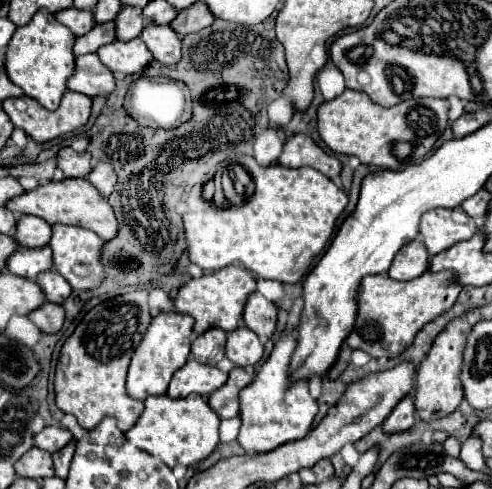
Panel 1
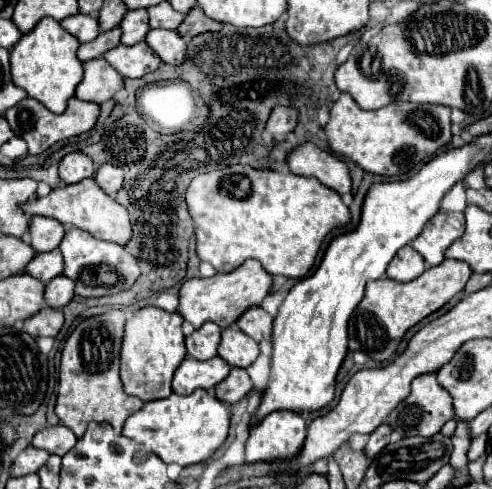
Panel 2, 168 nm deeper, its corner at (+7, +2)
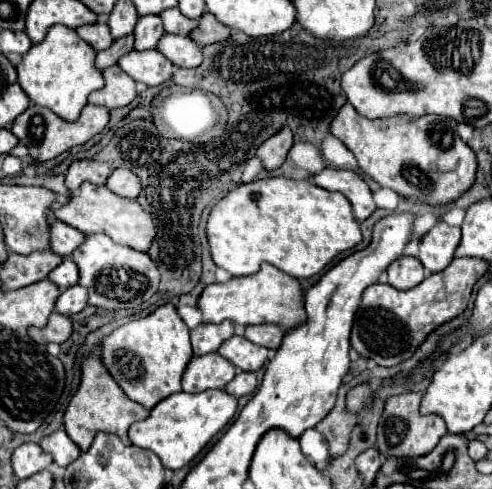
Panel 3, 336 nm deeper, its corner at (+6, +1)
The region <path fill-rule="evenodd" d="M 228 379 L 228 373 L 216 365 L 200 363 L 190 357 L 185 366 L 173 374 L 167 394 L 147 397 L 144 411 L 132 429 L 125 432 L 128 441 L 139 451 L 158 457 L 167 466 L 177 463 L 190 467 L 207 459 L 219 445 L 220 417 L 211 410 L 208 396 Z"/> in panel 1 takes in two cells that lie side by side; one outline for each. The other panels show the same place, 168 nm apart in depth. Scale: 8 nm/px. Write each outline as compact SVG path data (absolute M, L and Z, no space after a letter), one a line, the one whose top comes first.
M190 357L185 366L173 374L167 394L174 399L184 398L193 393L210 396L228 379L228 373L216 365L200 363Z
M193 393L184 398L174 399L168 394L147 397L144 411L132 429L125 432L128 441L139 451L158 457L167 466L177 463L190 467L207 459L219 445L220 417L211 410L208 396Z

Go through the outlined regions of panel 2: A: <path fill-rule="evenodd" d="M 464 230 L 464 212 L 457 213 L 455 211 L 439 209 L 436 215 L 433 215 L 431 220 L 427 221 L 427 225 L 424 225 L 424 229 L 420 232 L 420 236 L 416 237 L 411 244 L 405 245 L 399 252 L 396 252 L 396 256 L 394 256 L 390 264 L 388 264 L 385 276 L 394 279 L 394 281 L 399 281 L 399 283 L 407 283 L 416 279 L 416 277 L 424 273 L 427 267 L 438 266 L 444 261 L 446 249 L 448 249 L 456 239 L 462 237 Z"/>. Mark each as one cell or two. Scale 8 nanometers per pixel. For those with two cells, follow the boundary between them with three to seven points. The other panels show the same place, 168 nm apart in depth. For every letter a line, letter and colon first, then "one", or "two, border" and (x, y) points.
A: two, border (411, 244), (420, 255), (428, 266)

